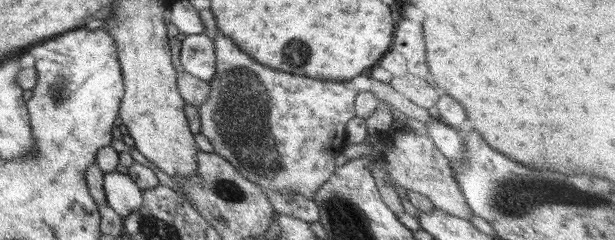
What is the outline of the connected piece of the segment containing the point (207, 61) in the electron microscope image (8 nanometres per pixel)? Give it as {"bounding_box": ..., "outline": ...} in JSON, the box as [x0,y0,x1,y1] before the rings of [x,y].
{"bounding_box":[179,34,217,83],"outline":[[[205,34],[188,35],[181,42],[179,58],[184,72],[210,83],[217,68],[215,44],[210,37]]]}

